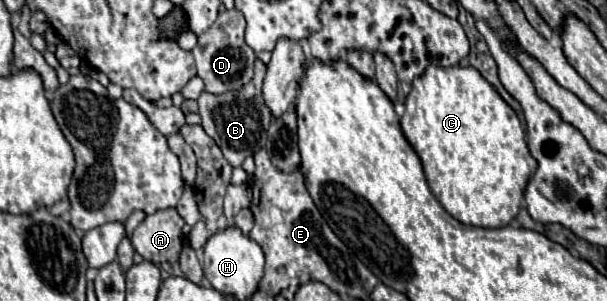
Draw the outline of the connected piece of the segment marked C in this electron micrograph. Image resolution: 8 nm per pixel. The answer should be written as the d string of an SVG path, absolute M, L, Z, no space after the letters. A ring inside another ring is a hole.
M429 65L413 79L401 129L423 161L433 195L449 215L473 227L505 227L517 217L537 161L529 153L517 113L475 67Z

